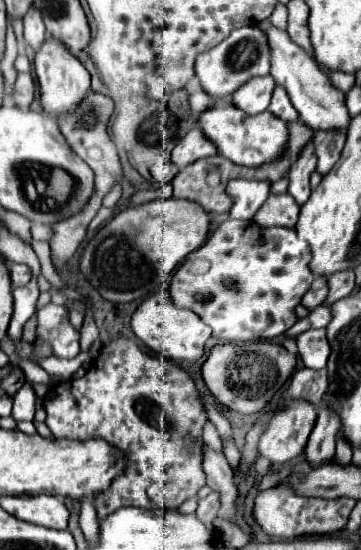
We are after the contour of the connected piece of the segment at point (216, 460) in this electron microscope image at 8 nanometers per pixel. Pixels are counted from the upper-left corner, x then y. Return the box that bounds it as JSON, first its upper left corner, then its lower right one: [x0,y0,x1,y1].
[201,442,237,520]

